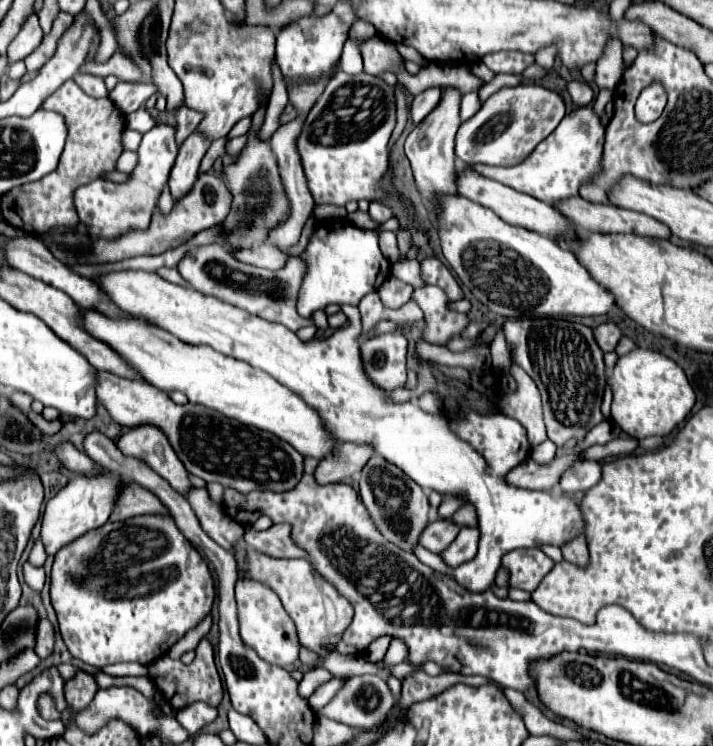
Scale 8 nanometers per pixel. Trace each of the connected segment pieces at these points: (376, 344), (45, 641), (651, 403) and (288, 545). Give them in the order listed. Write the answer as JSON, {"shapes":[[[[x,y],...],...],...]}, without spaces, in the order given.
{"shapes":[[[[385,332],[361,342],[365,372],[379,388],[403,388],[407,380],[407,338],[401,332]]],[[[41,618],[41,624],[37,626],[37,648],[35,652],[39,658],[51,656],[55,650],[55,628],[47,618]]],[[[637,348],[629,356],[621,356],[615,364],[613,376],[613,422],[629,436],[641,440],[649,436],[671,434],[691,412],[695,404],[695,392],[683,372],[683,368],[661,352]]],[[[273,524],[263,532],[249,528],[245,532],[245,542],[249,548],[271,558],[307,558],[307,552],[299,548],[291,536],[291,524]]]]}

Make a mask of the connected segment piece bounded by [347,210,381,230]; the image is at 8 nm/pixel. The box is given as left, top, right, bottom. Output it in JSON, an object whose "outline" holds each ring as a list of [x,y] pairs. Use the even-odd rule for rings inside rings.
{"outline":[[[357,210],[357,212],[353,212],[353,214],[347,214],[347,220],[353,222],[355,226],[359,226],[359,228],[365,228],[365,230],[377,230],[377,228],[381,226],[379,222],[375,222],[375,220],[369,216],[369,212],[361,212],[361,210]]]}

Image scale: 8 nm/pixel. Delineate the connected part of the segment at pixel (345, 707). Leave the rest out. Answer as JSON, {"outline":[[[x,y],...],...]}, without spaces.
{"outline":[[[353,676],[347,680],[347,684],[339,690],[339,694],[321,710],[323,716],[329,716],[331,720],[343,722],[351,728],[361,728],[361,730],[371,730],[377,728],[385,722],[385,716],[391,712],[395,704],[395,698],[387,686],[387,682],[381,676]]]}

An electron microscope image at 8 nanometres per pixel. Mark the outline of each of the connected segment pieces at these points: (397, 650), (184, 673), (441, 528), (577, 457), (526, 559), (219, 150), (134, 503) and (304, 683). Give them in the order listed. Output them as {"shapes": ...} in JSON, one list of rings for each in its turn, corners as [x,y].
{"shapes":[[[[391,640],[389,650],[387,650],[385,658],[381,660],[381,662],[383,662],[383,672],[381,672],[381,674],[383,674],[385,678],[387,678],[387,676],[391,676],[389,666],[395,666],[395,664],[399,664],[399,662],[403,662],[403,660],[407,660],[405,644],[401,644],[401,640]]],[[[203,638],[201,644],[197,646],[197,656],[191,664],[183,664],[179,660],[173,660],[169,656],[163,656],[161,660],[155,660],[153,664],[149,664],[149,674],[151,680],[155,682],[155,686],[161,690],[163,698],[173,706],[173,708],[185,708],[185,704],[193,704],[197,700],[207,702],[217,706],[223,698],[223,686],[221,686],[221,678],[217,674],[215,668],[215,660],[213,660],[213,648],[211,644]]],[[[435,520],[429,522],[429,528],[425,528],[425,536],[421,536],[421,546],[435,554],[441,554],[445,552],[445,548],[449,548],[457,534],[459,534],[457,524],[449,520]]],[[[565,454],[553,458],[549,464],[537,464],[535,460],[527,458],[521,464],[517,464],[507,476],[511,484],[521,484],[521,488],[541,488],[541,490],[553,490],[559,486],[561,476],[575,464],[587,460],[583,454]]],[[[539,548],[511,550],[503,556],[503,568],[509,572],[509,588],[533,592],[545,574],[555,566]]],[[[217,138],[217,140],[213,140],[213,144],[209,146],[209,150],[207,150],[205,156],[203,156],[201,172],[207,172],[207,170],[213,166],[213,162],[225,154],[225,146],[227,146],[227,138]]],[[[137,486],[137,488],[129,488],[129,492],[125,492],[125,496],[121,496],[121,500],[117,500],[117,508],[115,508],[111,520],[121,522],[121,520],[129,520],[133,516],[143,516],[143,514],[167,516],[169,510],[163,506],[163,502],[153,492],[149,492],[143,486]]],[[[315,668],[315,670],[309,670],[307,674],[303,674],[303,680],[299,682],[299,694],[303,696],[303,700],[309,700],[309,696],[321,686],[325,684],[327,680],[331,680],[333,676],[325,670],[325,668]]]]}

